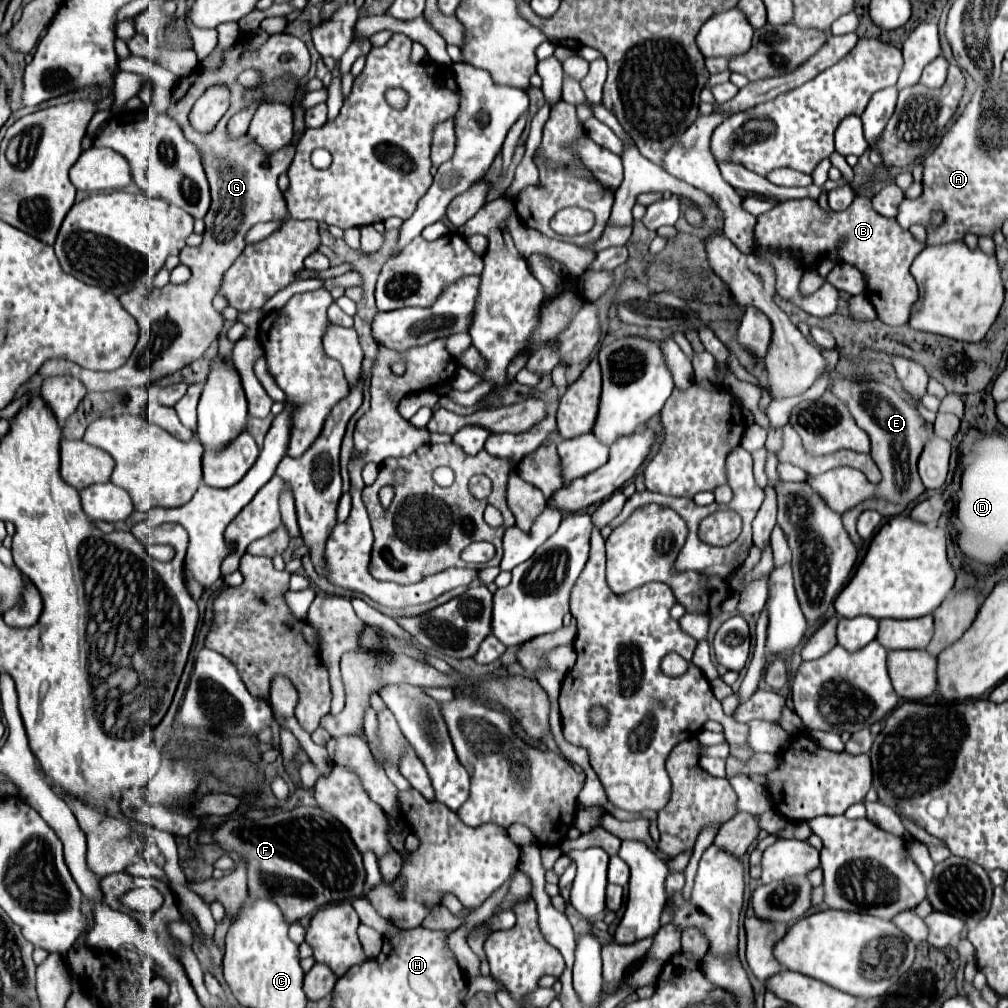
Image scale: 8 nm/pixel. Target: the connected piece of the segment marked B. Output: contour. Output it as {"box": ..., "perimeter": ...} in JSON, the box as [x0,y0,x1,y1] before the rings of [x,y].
{"box":[754,196,926,326],"perimeter":[[[856,196],[854,202],[840,212],[826,212],[816,200],[786,200],[772,210],[760,214],[754,226],[754,240],[760,248],[778,248],[788,252],[804,270],[816,268],[830,254],[838,254],[842,264],[860,268],[868,284],[868,300],[872,302],[878,320],[888,326],[908,324],[912,304],[918,300],[918,288],[910,274],[910,264],[926,244],[914,240],[908,230],[902,230],[896,218],[884,218],[874,208],[868,196]]]}

